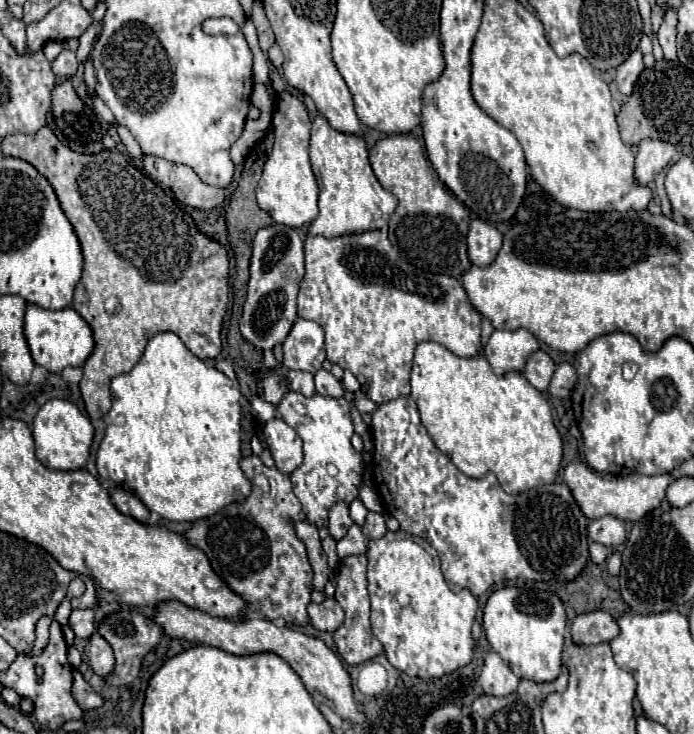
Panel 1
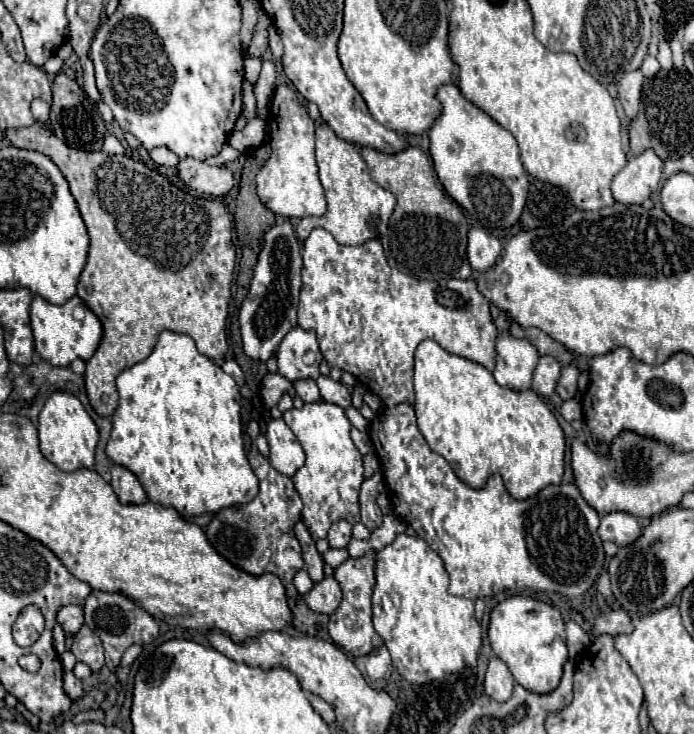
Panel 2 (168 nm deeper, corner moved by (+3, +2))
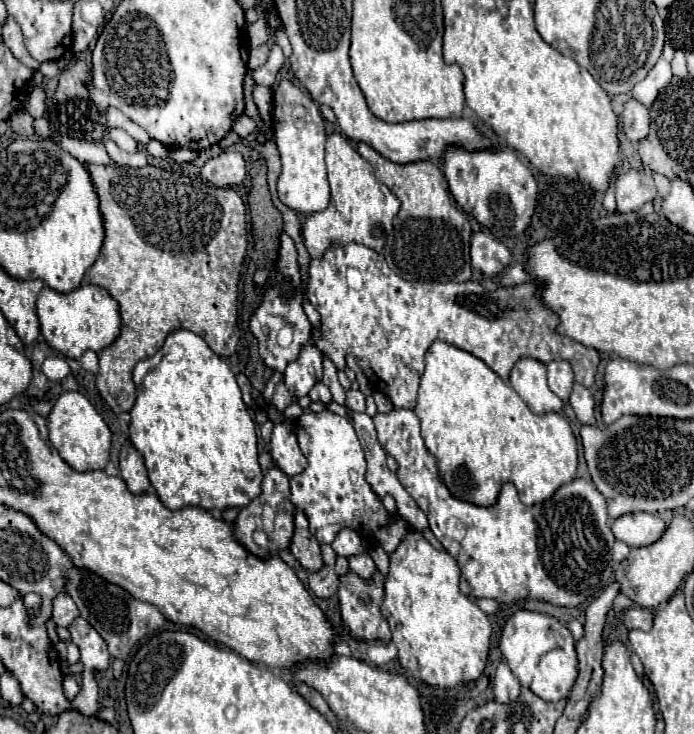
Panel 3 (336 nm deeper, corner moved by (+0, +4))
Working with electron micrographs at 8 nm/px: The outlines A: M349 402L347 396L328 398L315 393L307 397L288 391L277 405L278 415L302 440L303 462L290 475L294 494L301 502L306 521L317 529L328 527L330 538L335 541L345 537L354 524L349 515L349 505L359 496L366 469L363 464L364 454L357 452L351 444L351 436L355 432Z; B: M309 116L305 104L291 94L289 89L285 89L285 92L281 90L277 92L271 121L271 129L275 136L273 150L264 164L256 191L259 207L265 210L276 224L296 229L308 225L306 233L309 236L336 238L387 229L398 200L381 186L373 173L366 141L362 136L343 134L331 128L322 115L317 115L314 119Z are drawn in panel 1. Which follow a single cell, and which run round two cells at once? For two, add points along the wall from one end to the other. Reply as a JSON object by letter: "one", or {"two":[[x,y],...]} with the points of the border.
{"A":{"two":[[348,505],[344,501],[339,501],[329,511],[327,518],[328,526]]},"B":{"two":[[312,119],[309,136],[309,162],[319,193],[317,199],[318,213],[308,225]]}}

